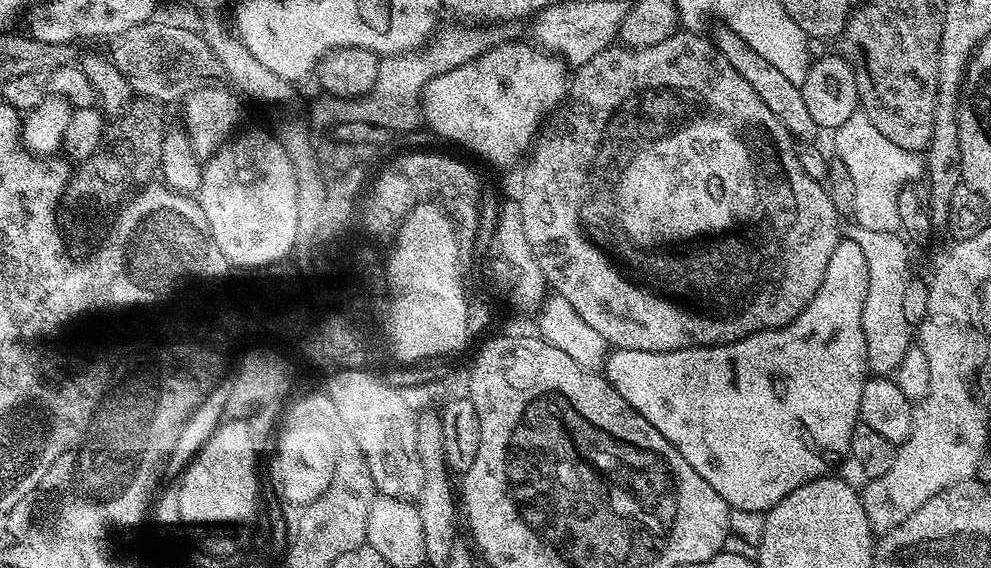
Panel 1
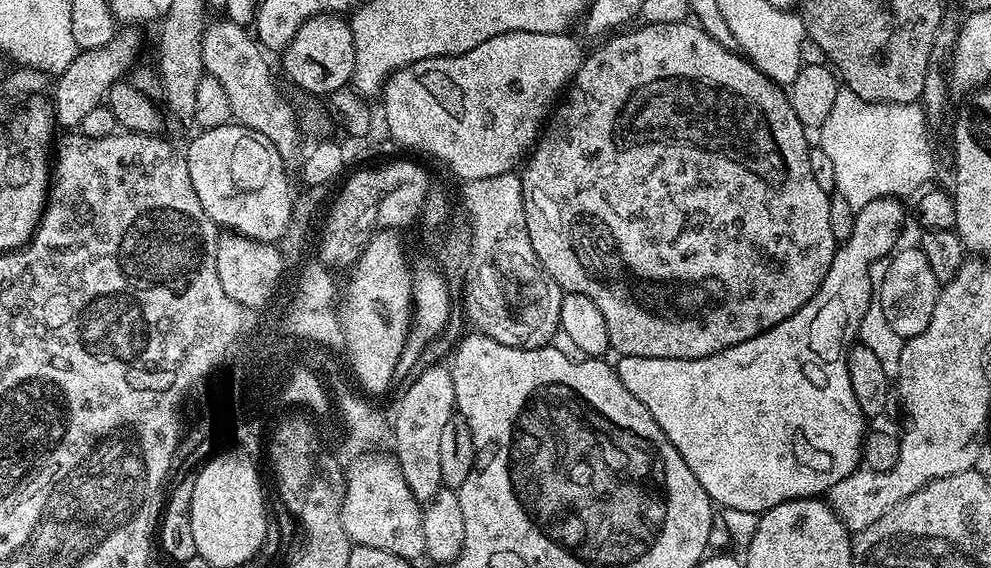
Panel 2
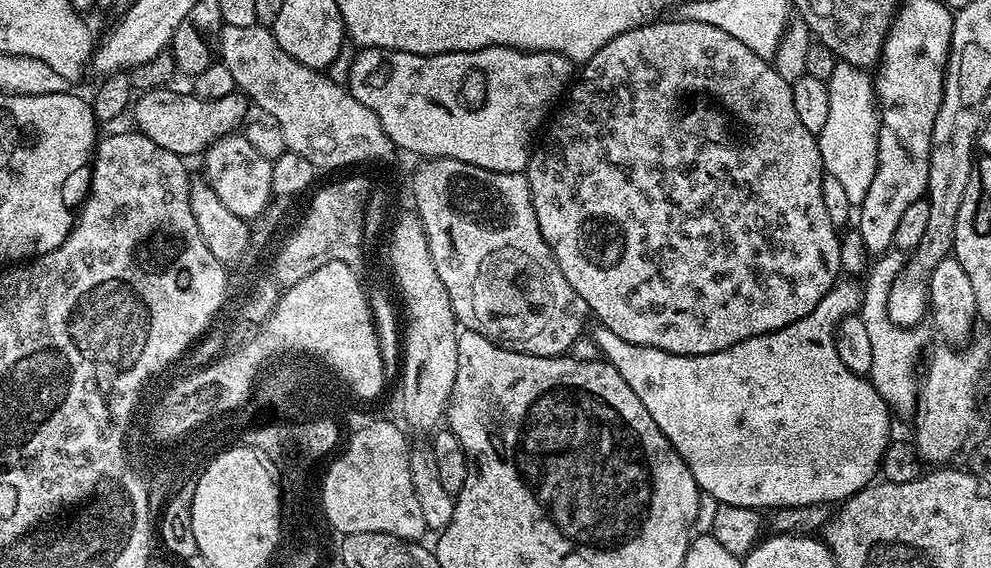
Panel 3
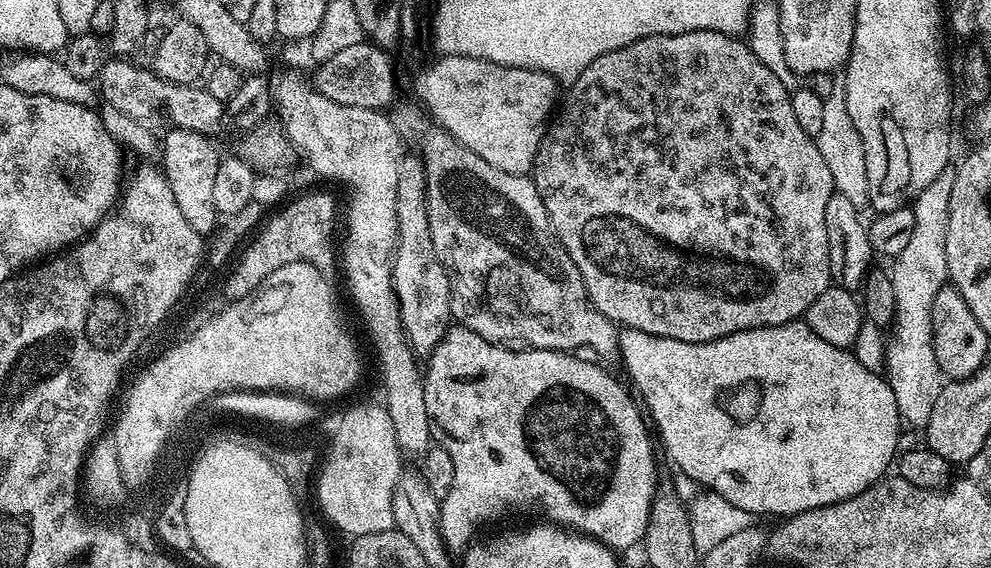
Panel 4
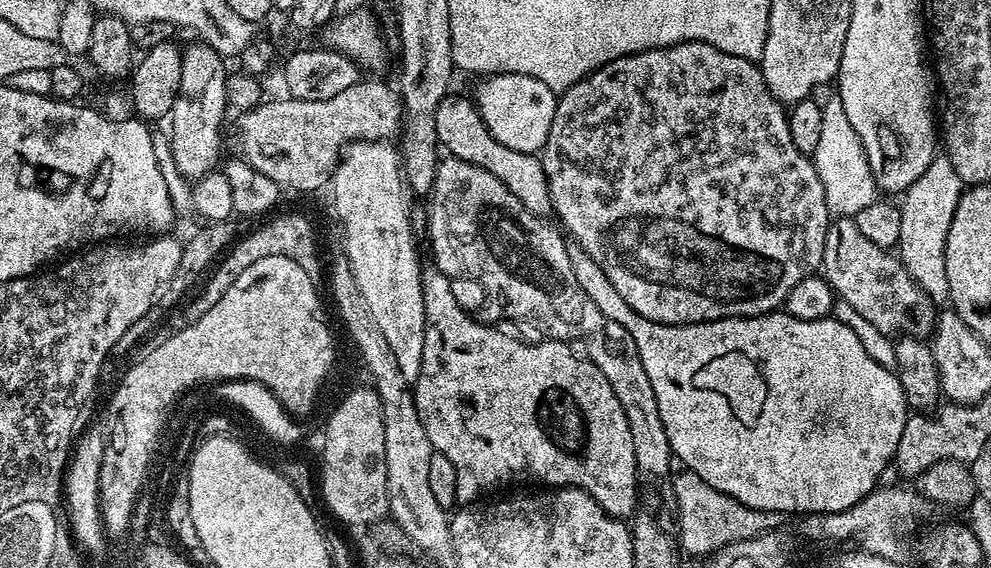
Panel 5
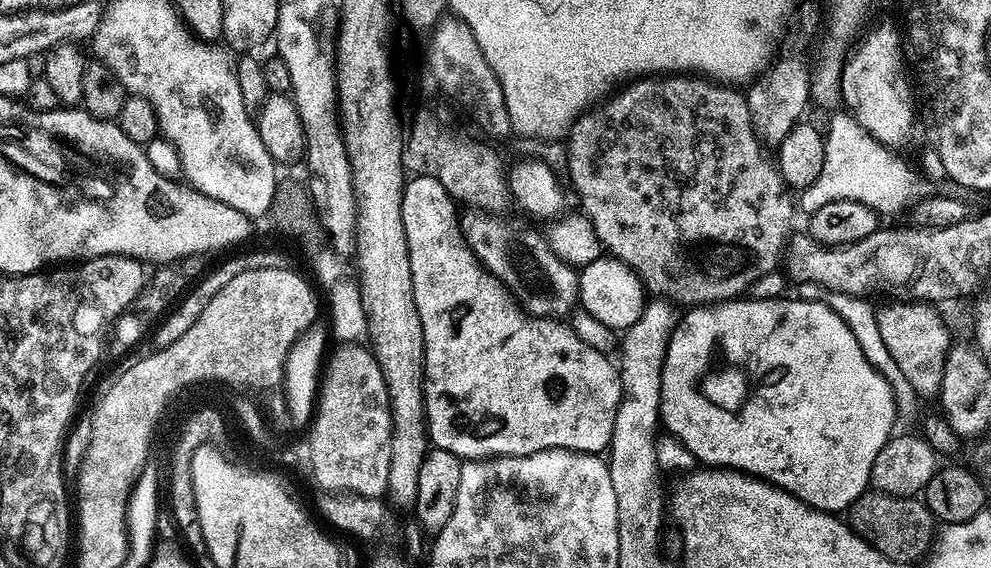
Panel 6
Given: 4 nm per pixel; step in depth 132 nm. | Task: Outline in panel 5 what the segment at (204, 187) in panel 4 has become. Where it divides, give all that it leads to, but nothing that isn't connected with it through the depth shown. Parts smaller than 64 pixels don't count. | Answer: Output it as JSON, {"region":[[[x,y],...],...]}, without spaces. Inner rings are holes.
{"region":[[[201,42],[192,43],[180,53],[182,82],[170,113],[170,139],[174,166],[180,171],[180,176],[189,182],[197,182],[221,163],[220,123],[224,120],[224,107],[230,104],[230,97],[226,94],[230,72],[224,69],[225,57],[216,53],[211,46]]]}

